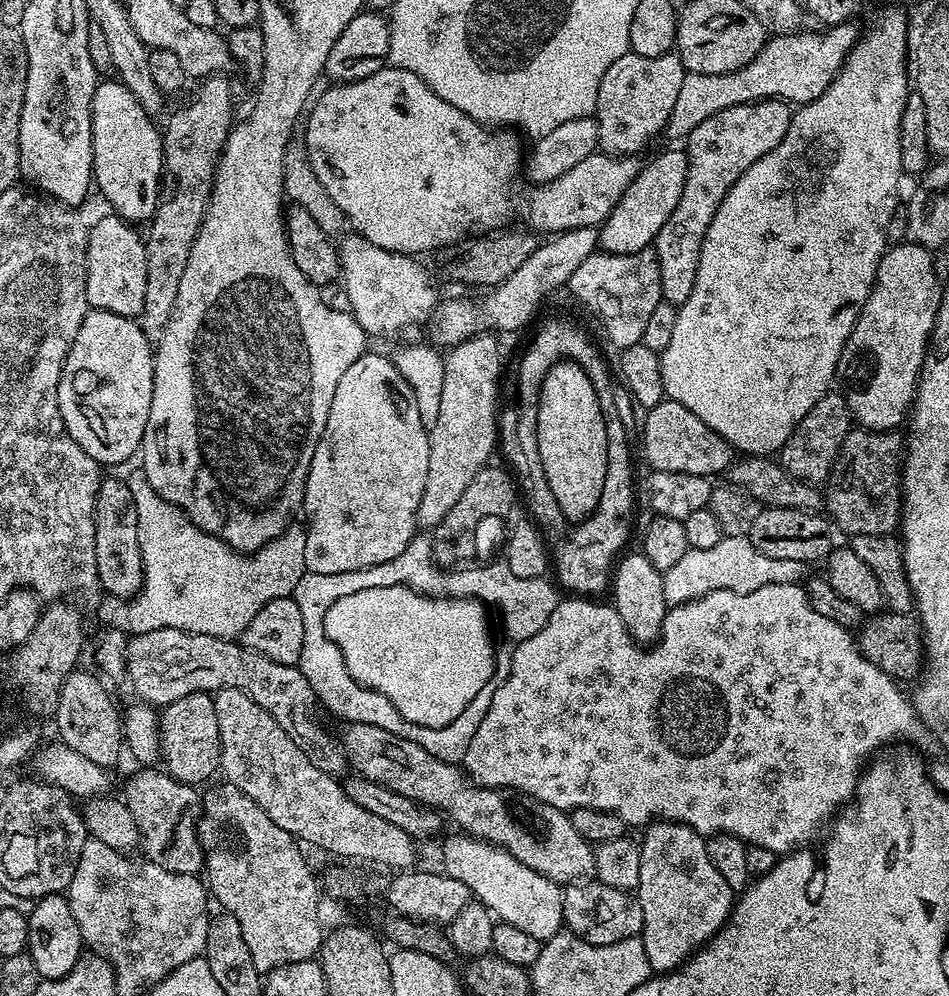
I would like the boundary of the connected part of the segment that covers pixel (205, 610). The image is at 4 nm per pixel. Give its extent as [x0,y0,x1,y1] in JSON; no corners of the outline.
[126,470,308,637]

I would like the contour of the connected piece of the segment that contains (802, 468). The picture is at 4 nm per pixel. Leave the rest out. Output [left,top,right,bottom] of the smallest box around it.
[778,390,854,485]

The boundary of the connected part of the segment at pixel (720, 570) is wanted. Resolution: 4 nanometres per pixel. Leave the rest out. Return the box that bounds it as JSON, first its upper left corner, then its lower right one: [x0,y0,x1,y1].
[662,536,806,606]

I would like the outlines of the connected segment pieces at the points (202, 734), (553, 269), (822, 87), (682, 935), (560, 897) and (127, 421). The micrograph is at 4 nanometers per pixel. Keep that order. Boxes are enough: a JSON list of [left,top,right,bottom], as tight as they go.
[[159,693,220,786],[431,228,598,346],[666,23,848,141],[634,820,734,973],[440,832,564,942],[58,311,153,464]]

